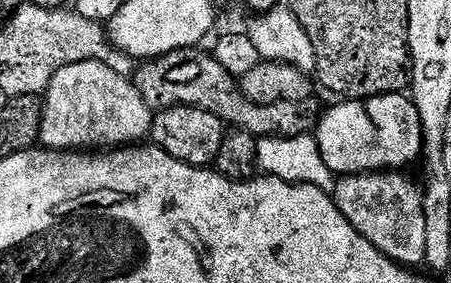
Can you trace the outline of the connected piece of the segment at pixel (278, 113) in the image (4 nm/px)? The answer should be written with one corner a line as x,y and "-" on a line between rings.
202,48
178,49
160,57
148,60
147,65
136,72
133,80
137,91
145,99
152,111
172,109
178,105
197,107
217,115
224,126
244,129
256,139
260,137
305,137
314,134
323,116
324,106
318,105
314,96
297,103
273,103
262,105
253,103
243,94
240,82
232,73
225,71
221,63
210,52
202,53

